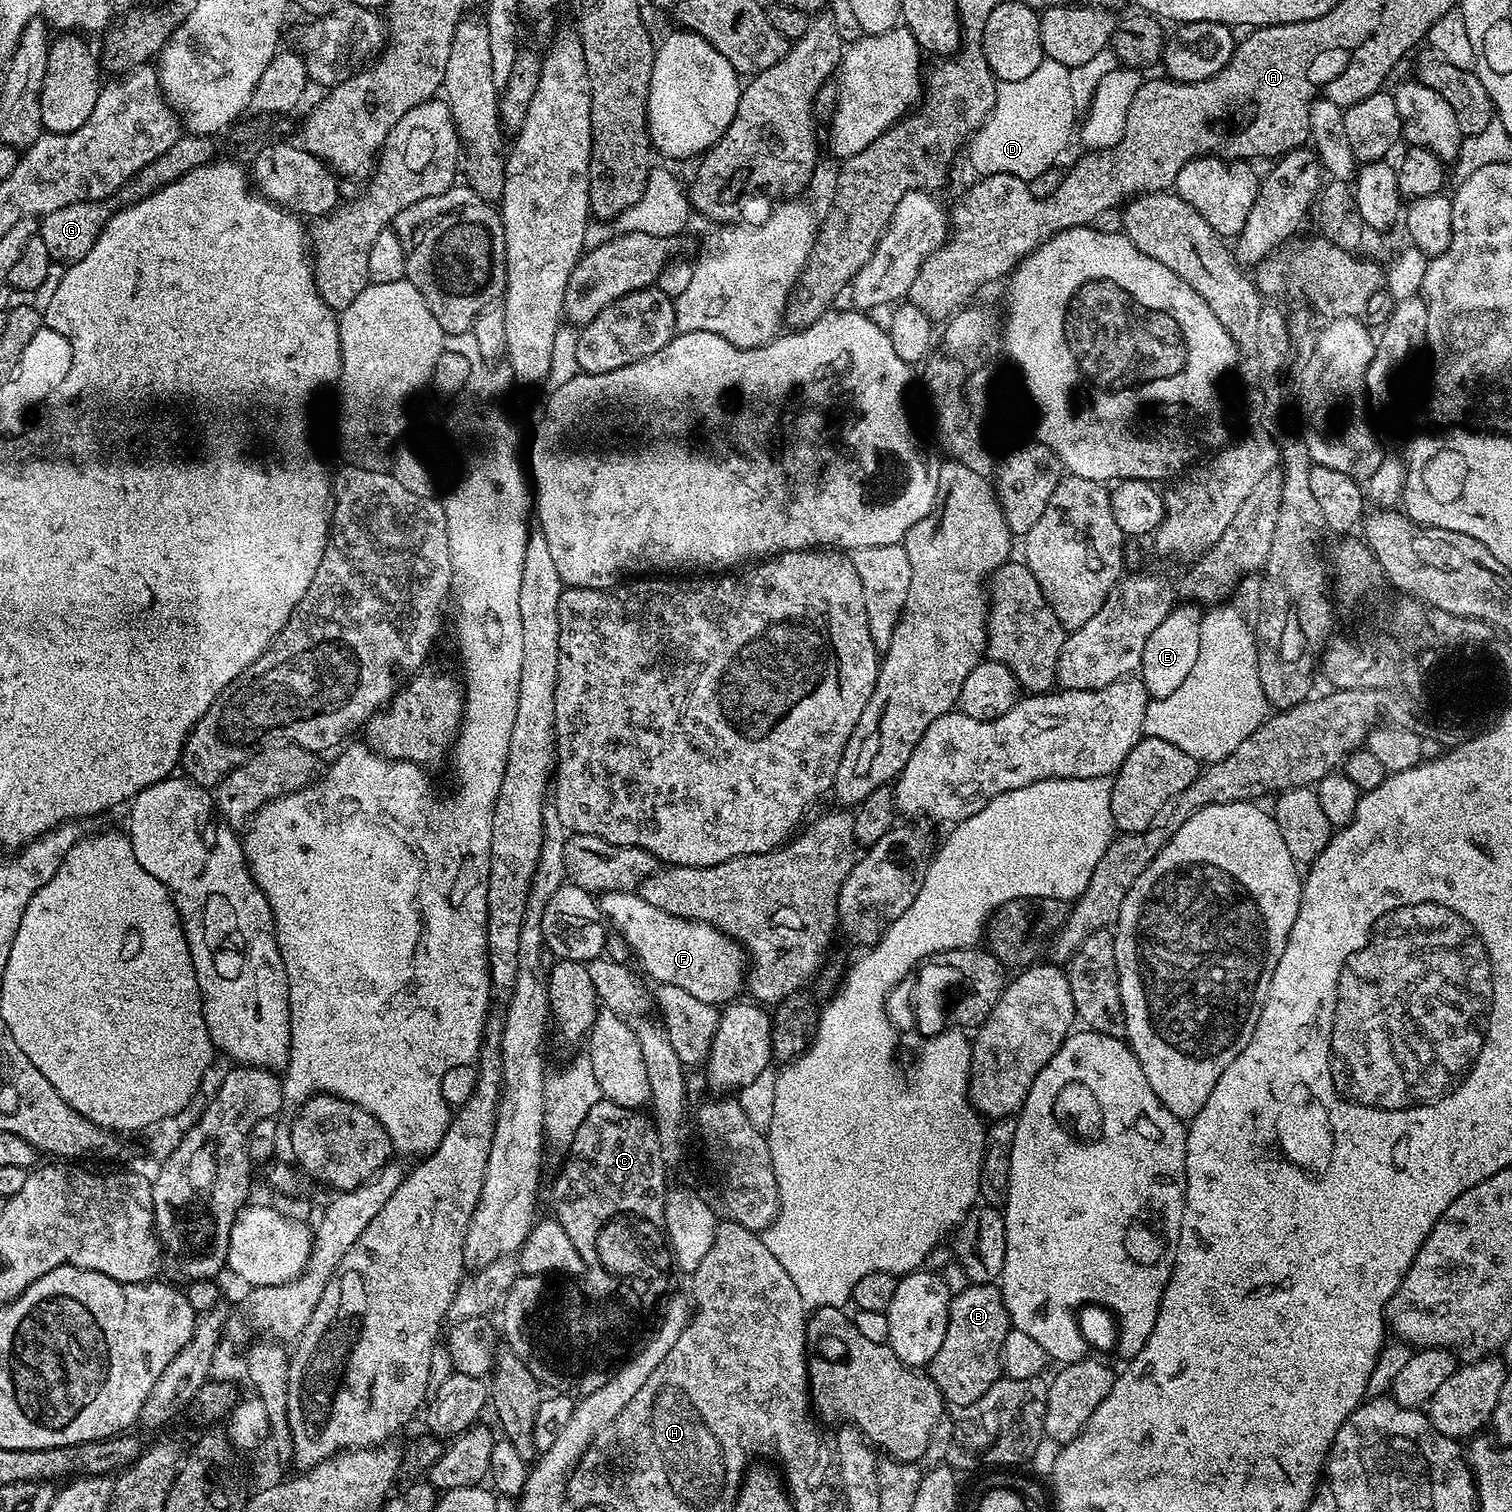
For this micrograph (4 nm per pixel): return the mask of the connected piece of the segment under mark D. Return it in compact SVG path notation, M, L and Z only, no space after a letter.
M1046 58L1030 78L1018 82L1006 80L997 87L992 111L970 140L972 153L968 160L977 168L977 173L1014 174L1032 182L1059 158L1068 139L1071 136L1073 139L1078 124L1078 109L1070 92L1068 71L1062 62Z

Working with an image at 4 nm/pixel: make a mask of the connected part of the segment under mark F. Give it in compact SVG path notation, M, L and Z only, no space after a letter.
M632 890L627 892L603 893L603 895L599 897L598 903L600 905L600 911L603 919L607 921L609 925L612 923L613 926L617 928L615 931L619 933L621 937L623 937L624 943L630 949L631 955L633 957L636 955L637 958L640 959L641 966L644 967L654 979L656 979L655 983L657 985L669 984L670 986L682 986L682 990L686 990L686 994L694 994L694 998L698 998L698 1002L706 1002L707 1004L713 1006L727 1005L729 1002L735 1001L737 997L739 997L736 995L739 994L740 988L742 992L742 989L746 984L746 953L744 949L736 943L733 937L721 932L719 928L716 928L712 924L704 924L701 920L683 920L674 914L666 914L666 910L658 910L658 906L650 906L650 902L646 902L640 895Z

